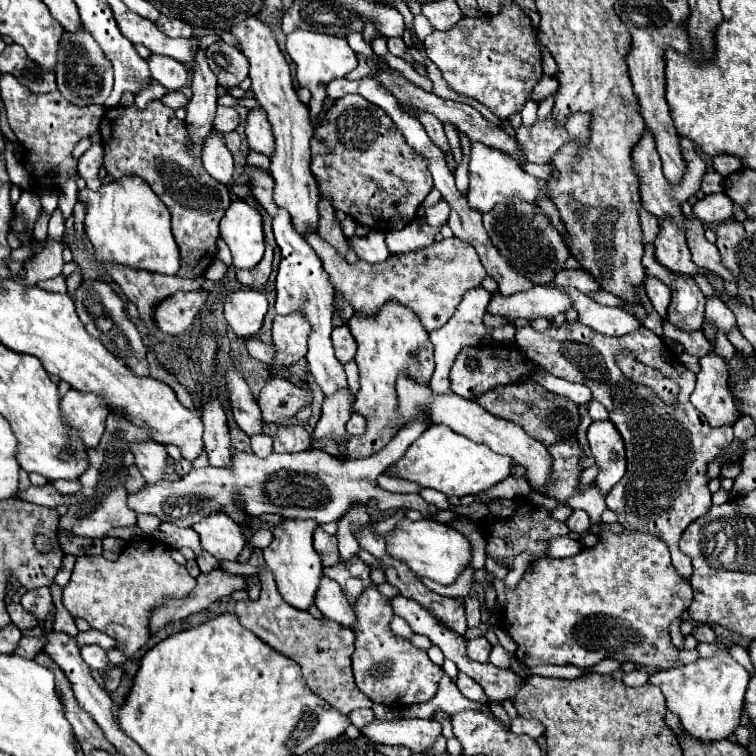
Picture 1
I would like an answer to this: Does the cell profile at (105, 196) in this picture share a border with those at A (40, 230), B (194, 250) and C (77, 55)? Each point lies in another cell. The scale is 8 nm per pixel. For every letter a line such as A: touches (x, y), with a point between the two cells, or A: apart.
A: apart
B: touches (166, 208)
C: apart

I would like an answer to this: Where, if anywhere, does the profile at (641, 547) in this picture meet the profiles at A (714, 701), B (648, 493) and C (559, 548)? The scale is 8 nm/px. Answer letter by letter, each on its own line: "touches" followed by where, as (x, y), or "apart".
A: touches (664, 670)
B: touches (666, 546)
C: touches (565, 556)

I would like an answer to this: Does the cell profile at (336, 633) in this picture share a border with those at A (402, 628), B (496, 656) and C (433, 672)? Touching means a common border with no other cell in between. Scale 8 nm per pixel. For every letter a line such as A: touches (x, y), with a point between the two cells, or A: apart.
A: apart
B: apart
C: touches (352, 671)

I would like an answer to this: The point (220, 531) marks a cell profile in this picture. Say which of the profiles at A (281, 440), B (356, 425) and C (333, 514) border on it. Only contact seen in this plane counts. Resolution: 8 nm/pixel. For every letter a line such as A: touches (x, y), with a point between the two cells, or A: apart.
A: apart
B: apart
C: touches (204, 517)

